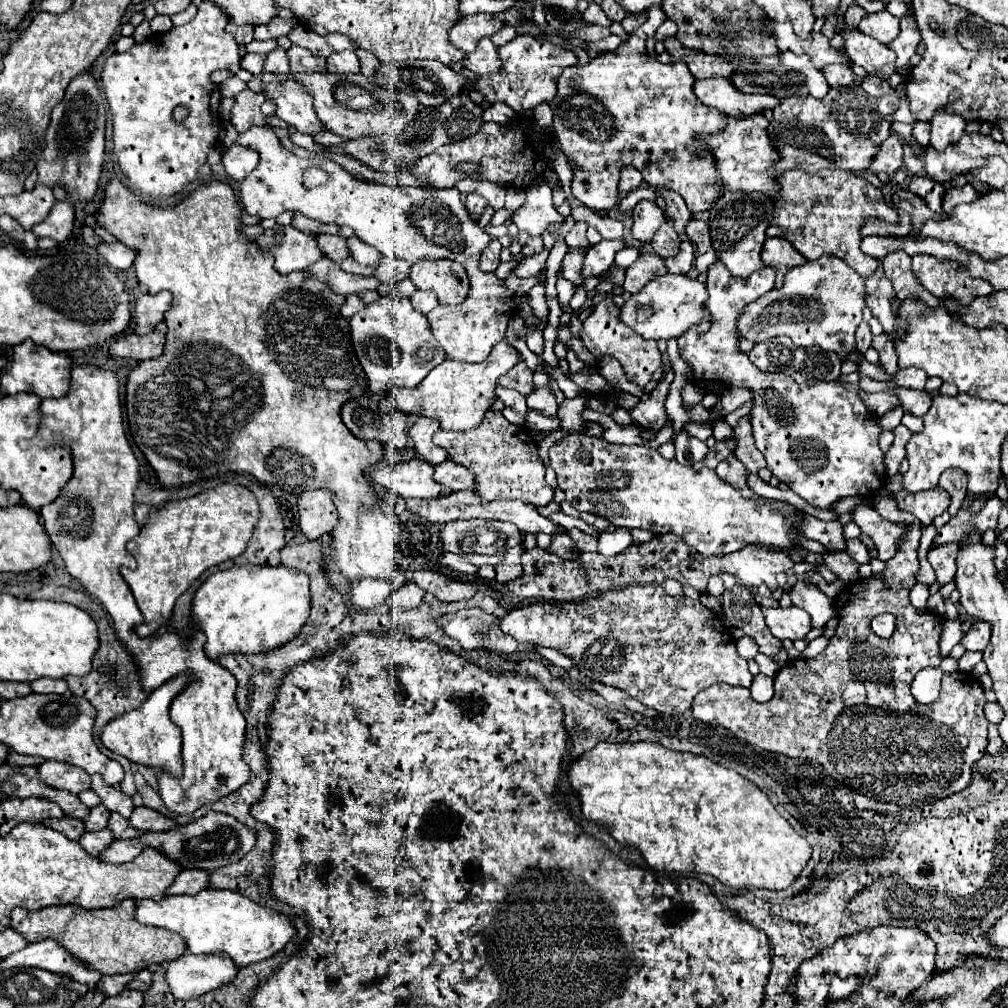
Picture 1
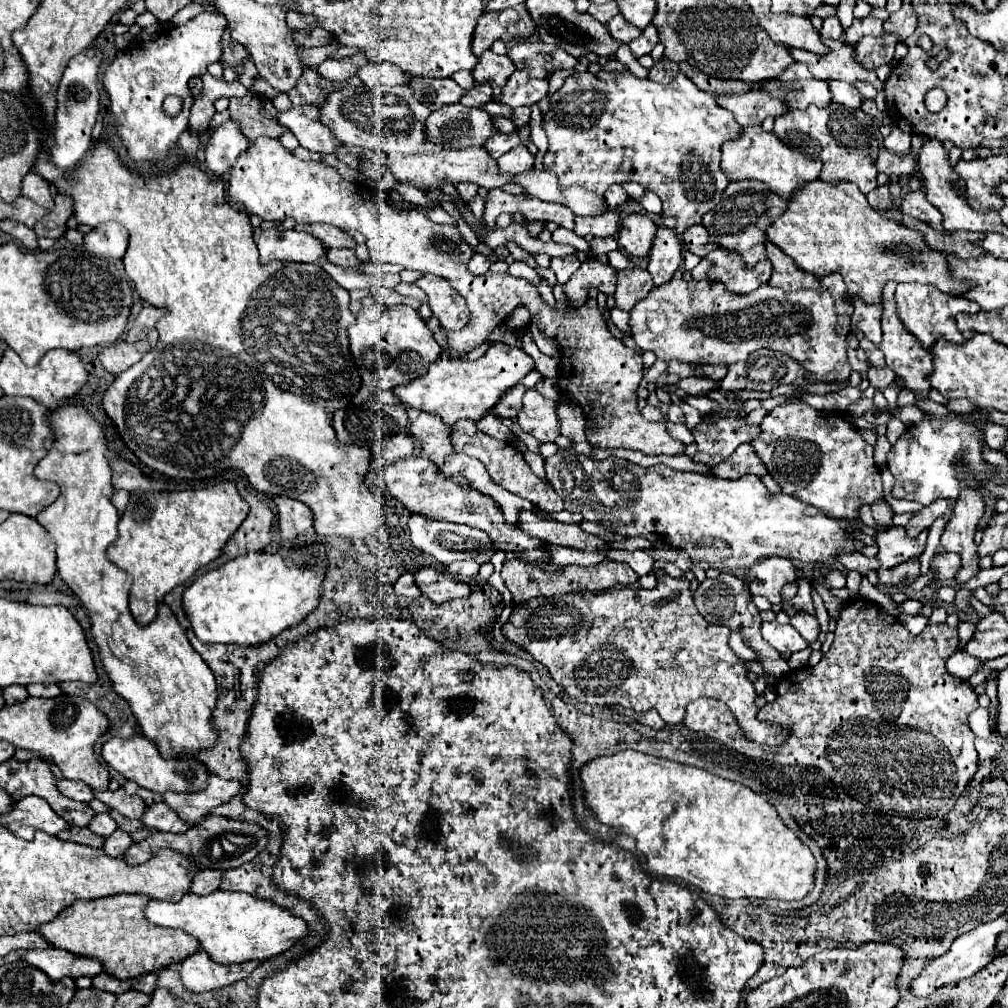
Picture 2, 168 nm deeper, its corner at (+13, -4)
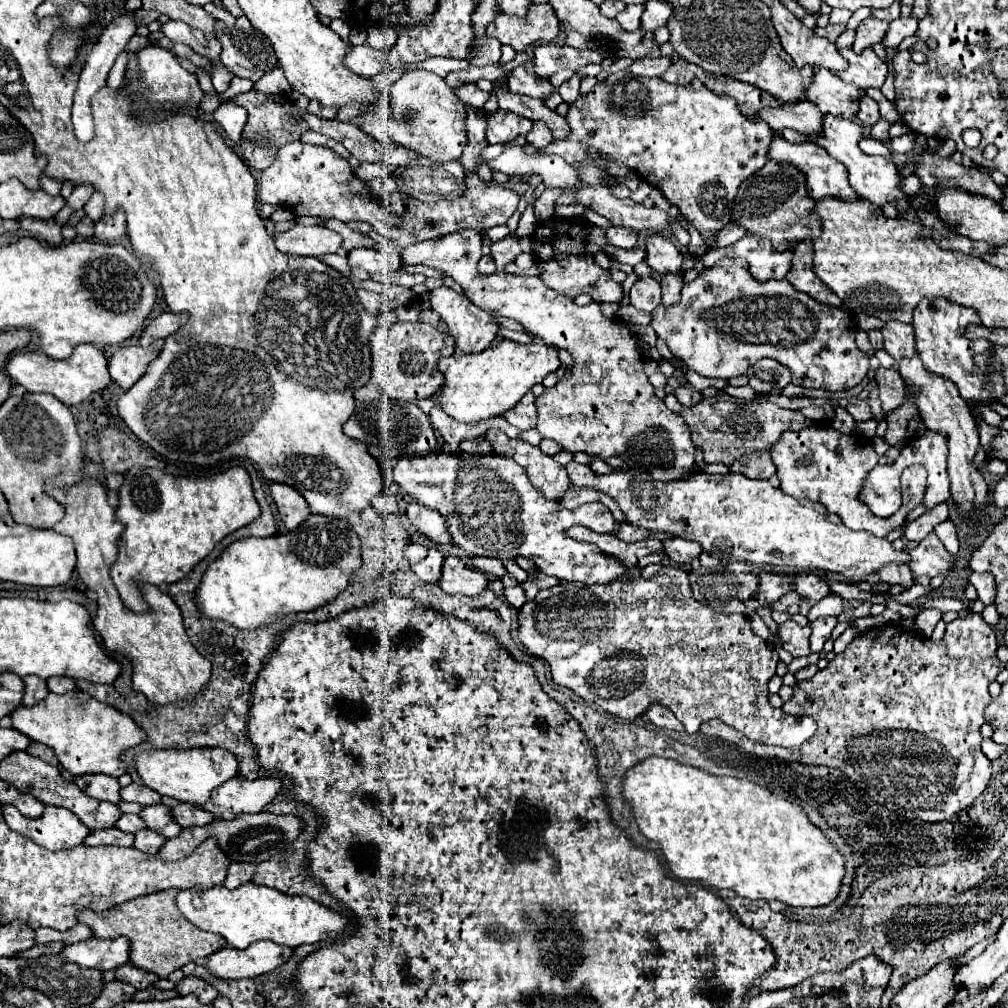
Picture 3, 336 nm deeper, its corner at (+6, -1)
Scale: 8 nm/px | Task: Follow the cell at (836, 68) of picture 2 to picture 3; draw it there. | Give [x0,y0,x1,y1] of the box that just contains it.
[842,48,886,90]

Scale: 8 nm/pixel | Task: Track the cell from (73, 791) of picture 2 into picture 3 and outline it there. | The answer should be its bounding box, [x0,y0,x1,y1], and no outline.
[82,774,120,802]

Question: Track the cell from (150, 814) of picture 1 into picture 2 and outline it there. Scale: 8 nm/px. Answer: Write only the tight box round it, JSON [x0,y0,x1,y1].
[141,803,191,833]

